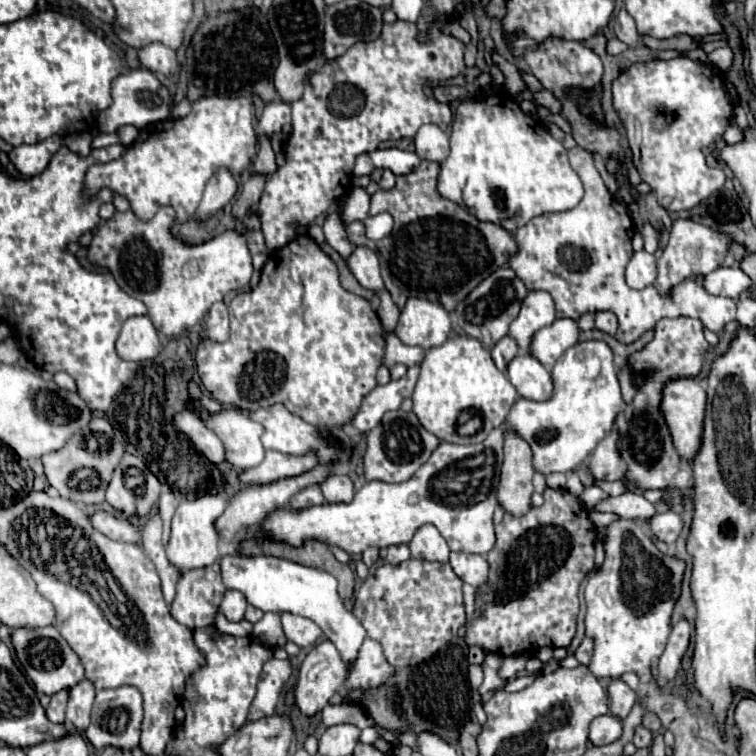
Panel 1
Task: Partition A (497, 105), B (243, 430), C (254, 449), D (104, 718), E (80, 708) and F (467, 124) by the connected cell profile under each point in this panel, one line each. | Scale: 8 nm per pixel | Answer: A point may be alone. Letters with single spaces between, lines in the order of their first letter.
A F
B C
D
E

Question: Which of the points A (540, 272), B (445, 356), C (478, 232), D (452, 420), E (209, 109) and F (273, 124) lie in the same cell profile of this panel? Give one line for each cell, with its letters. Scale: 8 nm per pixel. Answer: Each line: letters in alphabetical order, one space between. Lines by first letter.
A
B D
C
E
F

